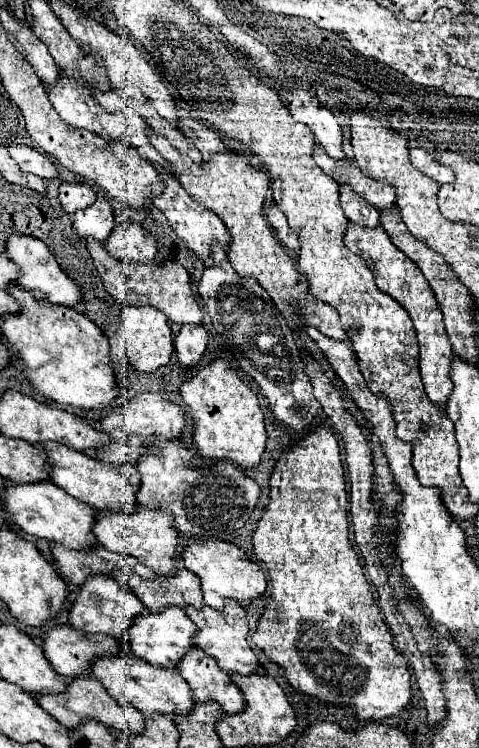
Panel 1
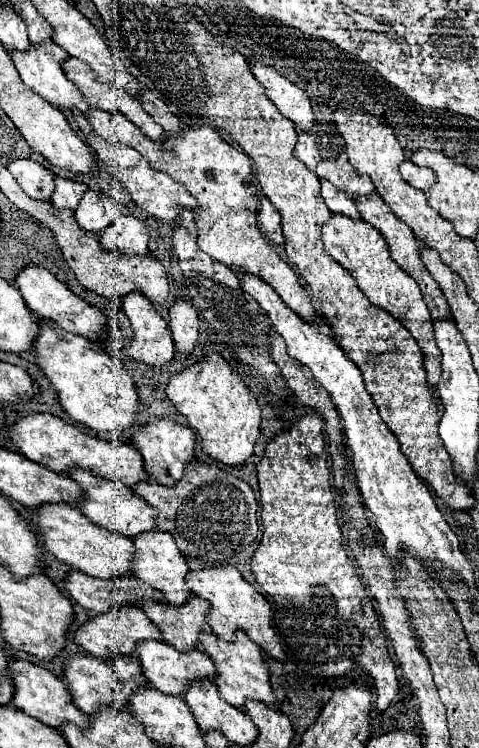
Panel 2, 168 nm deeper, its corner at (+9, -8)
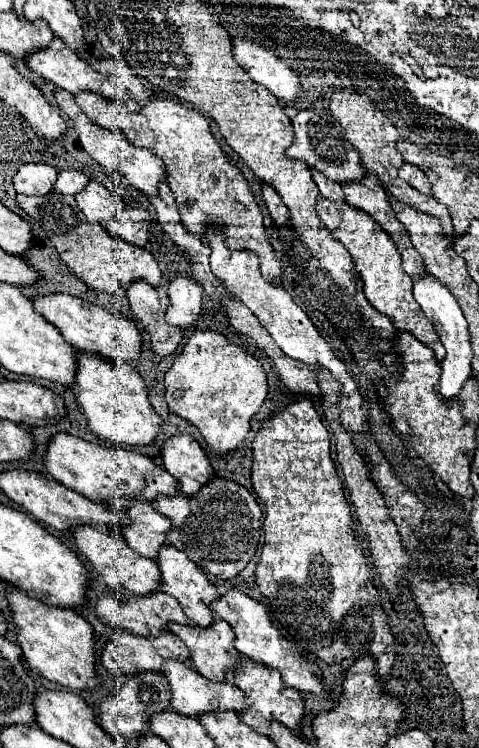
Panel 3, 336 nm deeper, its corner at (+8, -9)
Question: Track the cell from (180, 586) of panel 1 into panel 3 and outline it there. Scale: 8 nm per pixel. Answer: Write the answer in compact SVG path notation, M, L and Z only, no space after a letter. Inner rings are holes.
M215 619L209 627L181 627L169 623L169 631L175 633L187 647L193 667L211 681L225 681L229 667L237 663L237 649L233 645L233 629L223 619Z

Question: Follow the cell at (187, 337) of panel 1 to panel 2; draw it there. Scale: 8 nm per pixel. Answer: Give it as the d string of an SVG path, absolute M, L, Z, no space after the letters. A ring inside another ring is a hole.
M176 298L170 306L170 318L168 318L174 344L180 352L192 352L198 338L198 310L194 304Z

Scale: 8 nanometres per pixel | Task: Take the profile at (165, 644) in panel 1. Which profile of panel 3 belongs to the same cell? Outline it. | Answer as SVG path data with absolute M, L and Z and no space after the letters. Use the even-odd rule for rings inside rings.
M165 659L163 675L167 677L169 687L171 687L171 707L169 707L171 711L197 717L201 713L209 713L209 711L213 713L213 711L221 711L221 709L231 709L231 711L241 713L249 705L249 701L245 699L245 695L239 687L235 687L229 681L227 683L213 683L213 681L201 677L193 667L189 667L183 661Z

